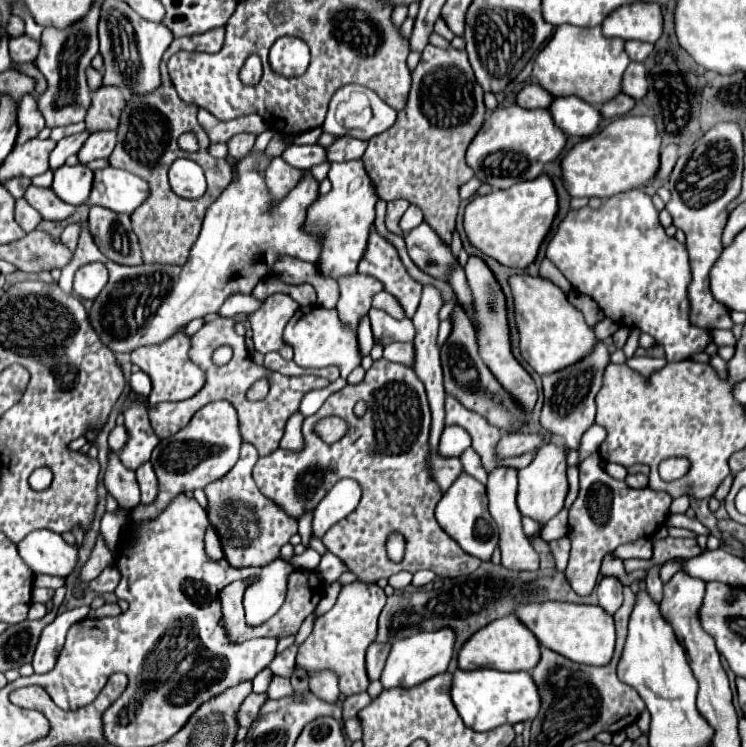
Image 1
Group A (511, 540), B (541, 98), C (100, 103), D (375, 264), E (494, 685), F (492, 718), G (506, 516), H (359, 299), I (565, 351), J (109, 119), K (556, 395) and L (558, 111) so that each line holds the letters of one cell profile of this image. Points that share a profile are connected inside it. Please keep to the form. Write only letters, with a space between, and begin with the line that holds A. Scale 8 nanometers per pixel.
A G
B
C J
D
E F
H
I
K
L

